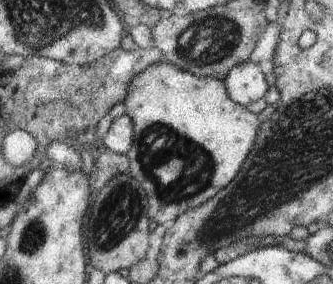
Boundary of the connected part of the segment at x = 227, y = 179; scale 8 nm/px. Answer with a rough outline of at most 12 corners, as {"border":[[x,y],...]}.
{"border":[[223,80],[127,84],[127,173],[167,227],[234,180],[260,131]]}

